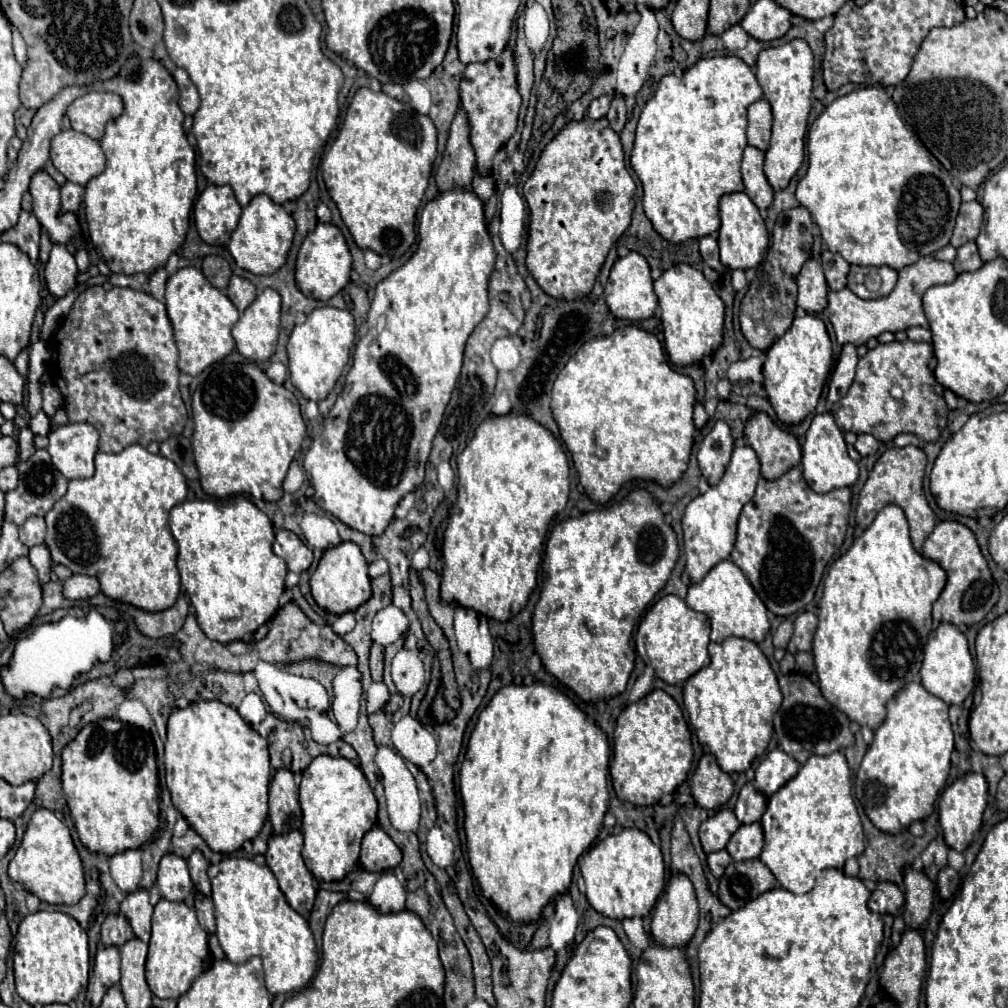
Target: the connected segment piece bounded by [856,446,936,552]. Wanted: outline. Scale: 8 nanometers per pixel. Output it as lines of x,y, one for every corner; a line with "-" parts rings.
904,446
904,448
888,448
874,464
864,488
860,490
860,500
858,500
858,508
856,508
856,524
860,528
868,528
872,524
872,520
876,518
876,514
886,506
886,504
896,504
906,512
908,524
910,524
910,536
912,536
912,544
914,548
920,552
922,544
926,540
926,536
934,530
936,526
936,514
932,512
926,496
924,496
924,488
922,488
922,480
924,480
924,468
926,468
926,454
918,448
918,446

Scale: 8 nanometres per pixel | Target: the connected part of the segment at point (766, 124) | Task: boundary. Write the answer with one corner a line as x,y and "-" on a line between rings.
758,100
748,108
748,144
766,152
770,144
772,110
766,100

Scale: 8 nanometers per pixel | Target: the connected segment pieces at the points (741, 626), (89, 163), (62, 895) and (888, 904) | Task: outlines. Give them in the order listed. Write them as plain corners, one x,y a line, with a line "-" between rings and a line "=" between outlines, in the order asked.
722,560
704,576
704,580
692,584
688,588
686,604
698,612
704,612
710,618
710,624
712,624
710,640
712,642
722,642
728,636
762,642
770,630
768,610
764,602
756,596
748,578
744,576
744,572
740,572
736,564
732,564
732,560
=
66,130
54,136
50,160
58,172
80,186
86,186
94,176
104,172
106,166
98,140
76,130
=
40,808
32,814
22,844
10,860
8,876
14,882
20,882
26,892
32,892
48,904
76,904
86,892
82,860
72,842
70,830
54,816
54,812
46,808
=
880,882
868,900
868,908
878,914
896,914
904,906
904,892
892,882

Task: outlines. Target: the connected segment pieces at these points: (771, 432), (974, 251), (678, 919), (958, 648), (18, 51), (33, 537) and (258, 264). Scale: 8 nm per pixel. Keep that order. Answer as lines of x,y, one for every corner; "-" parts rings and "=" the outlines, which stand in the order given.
766,412
752,414
752,420
746,424
746,440
756,450
762,476
768,480
776,480
800,464
802,450
796,436
778,428
=
968,242
968,244
964,244
964,246
958,248
958,256
956,256
956,260
954,260
954,268
956,268
958,274
960,274
960,272
978,270
982,264
984,264
984,262
982,262
982,258
980,258
978,248
976,248
974,242
=
684,874
670,878
652,916
652,938
660,946
686,946
698,926
698,902
=
942,622
930,634
928,644
924,648
924,662
920,668
920,676
922,676
924,688
928,688
928,692
932,692
934,696
940,696
940,700
944,700
946,704
962,704
966,696
972,694
974,682
976,682
974,660
968,650
966,636
954,624
=
12,26
12,34
14,34
14,54
16,54
16,60
24,68
24,64
26,64
26,44
24,44
20,32
14,26
=
38,516
28,518
26,524
20,530
20,540
28,548
42,544
44,542
44,536
46,536
46,524
44,524
44,518
38,518
=
258,194
242,210
242,218
230,238
228,250
240,268
250,270
252,274
274,274
286,262
286,256
292,246
294,230
296,230
294,218
280,204
272,202
264,194

